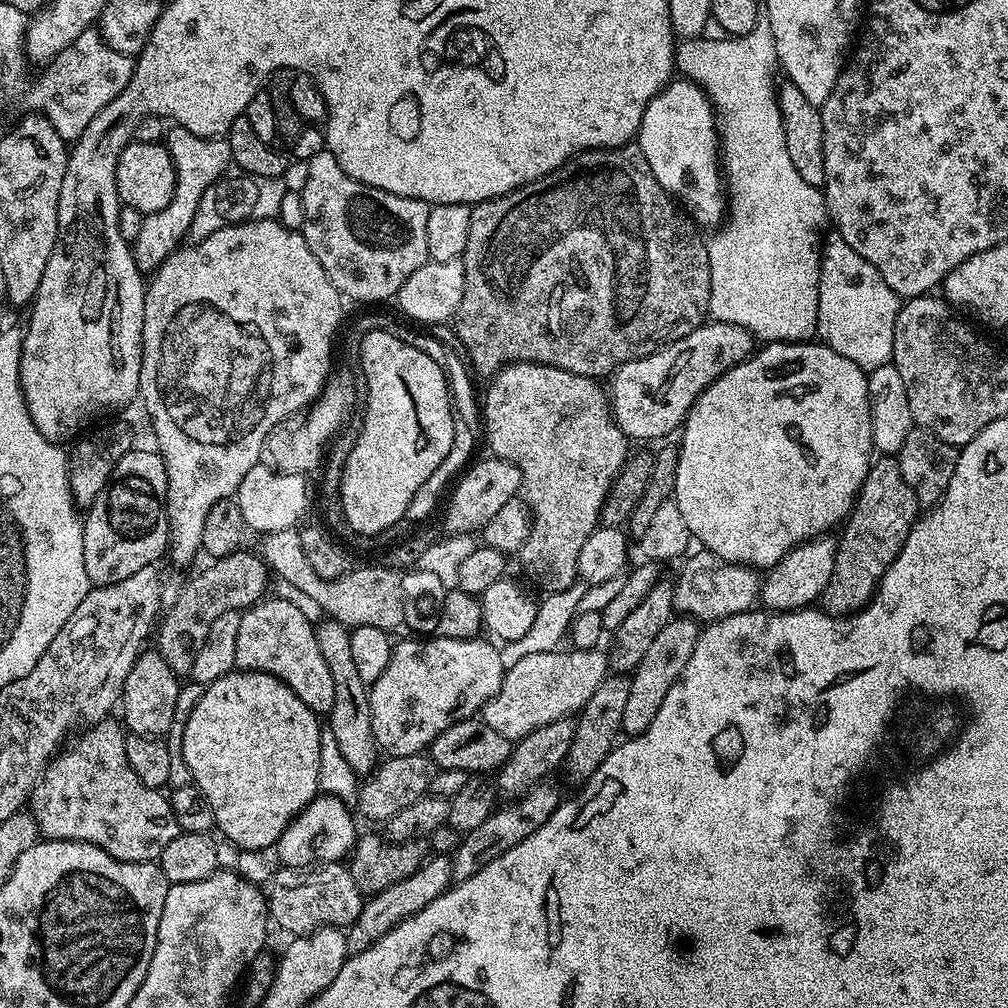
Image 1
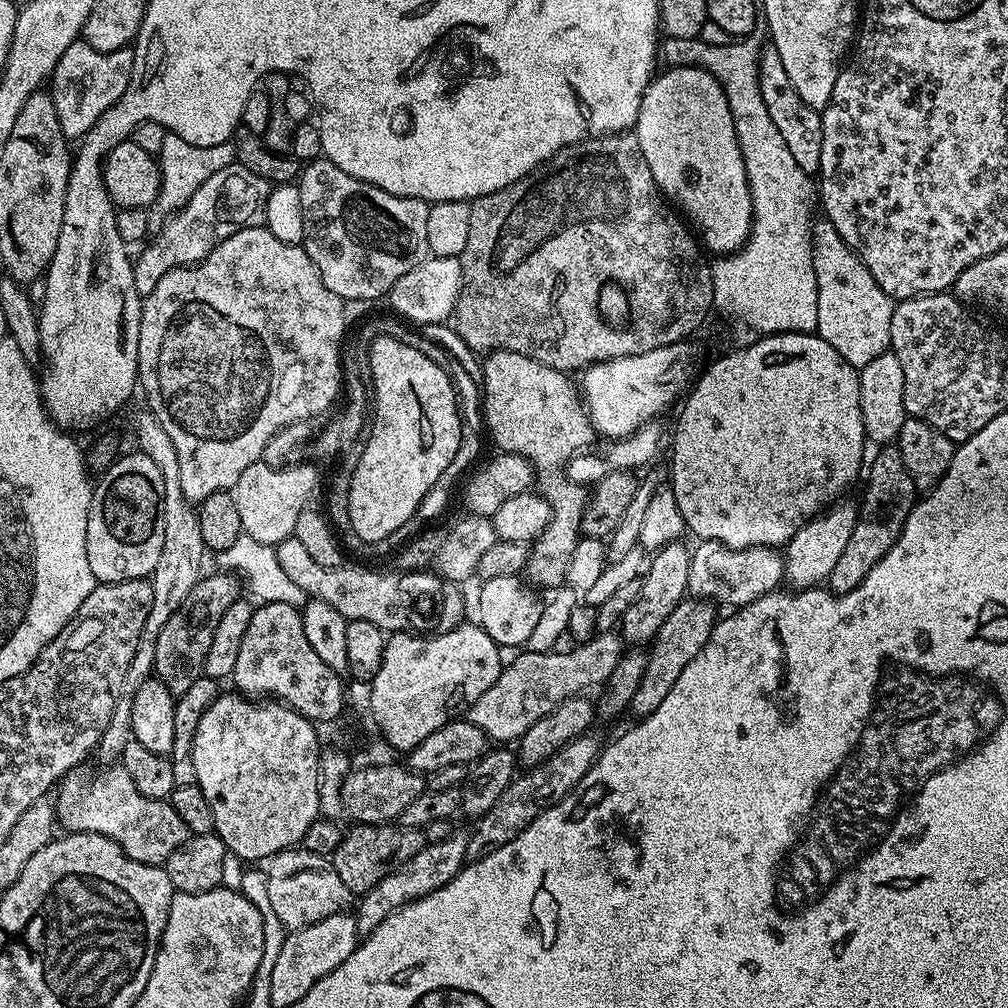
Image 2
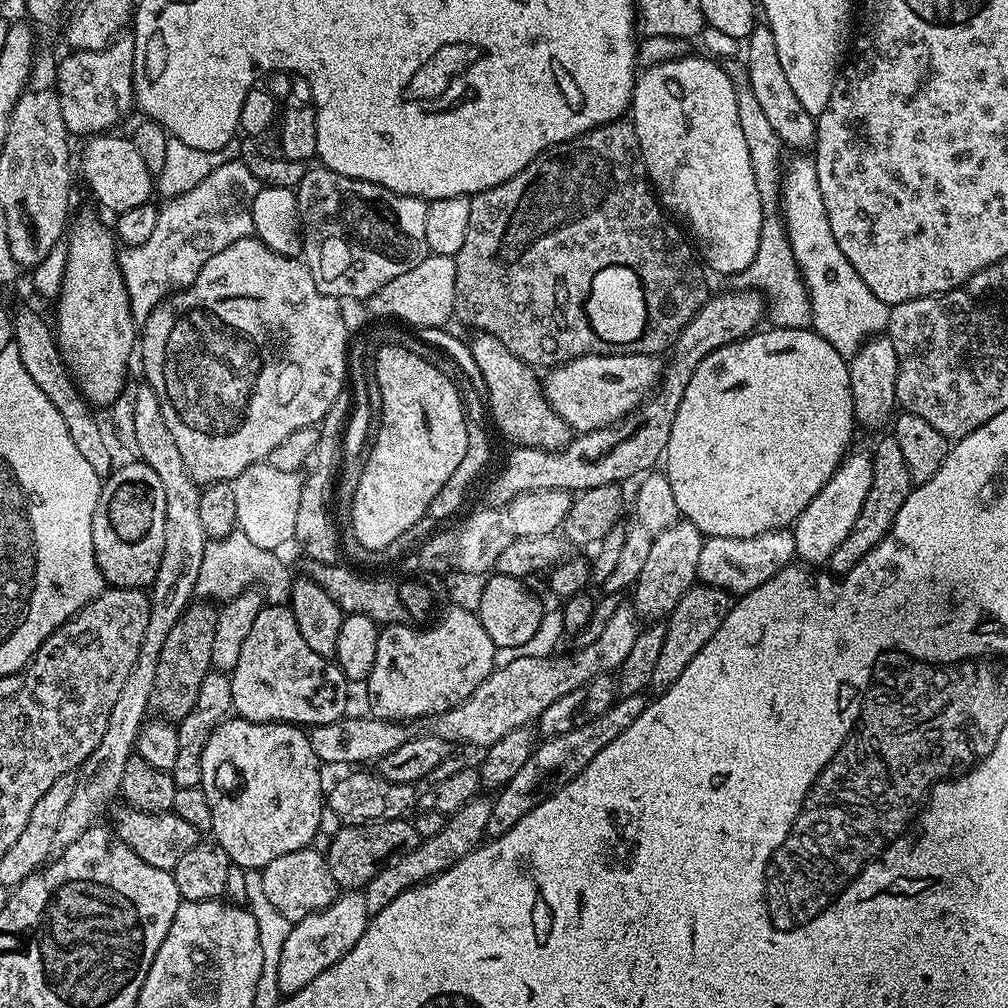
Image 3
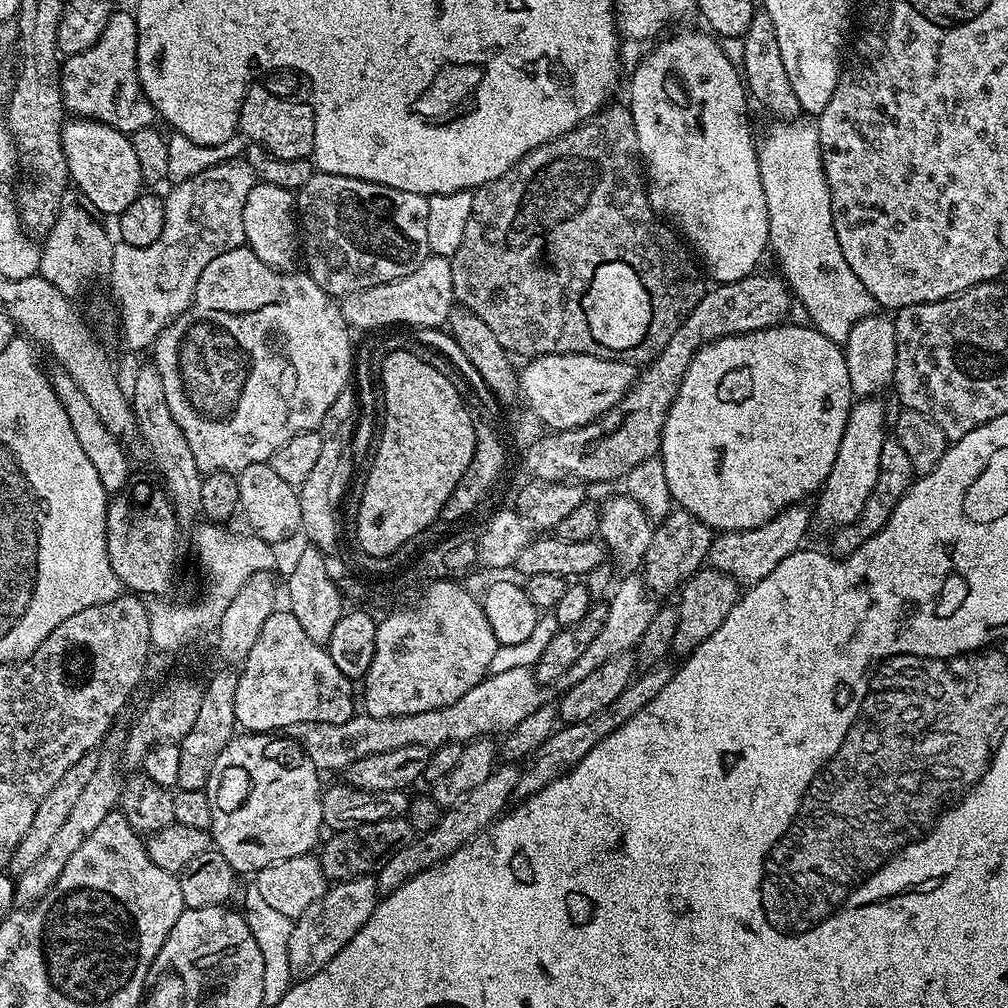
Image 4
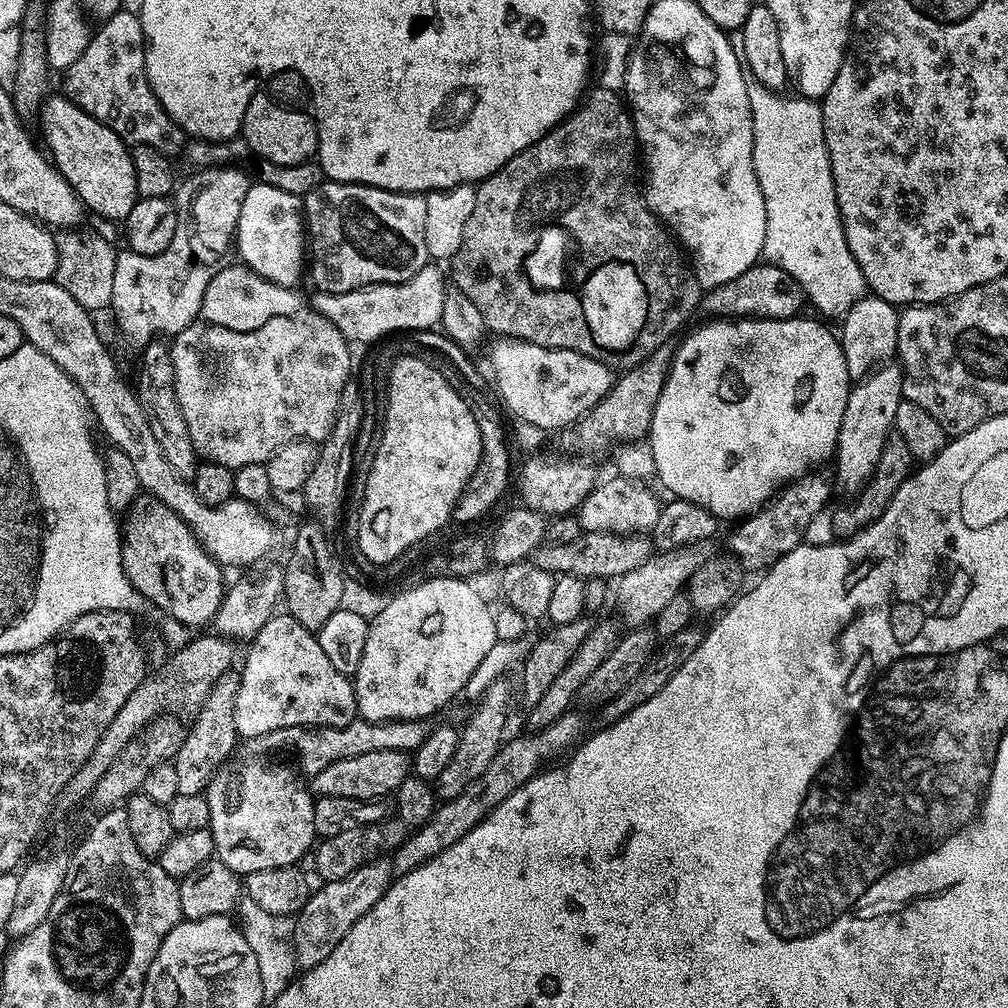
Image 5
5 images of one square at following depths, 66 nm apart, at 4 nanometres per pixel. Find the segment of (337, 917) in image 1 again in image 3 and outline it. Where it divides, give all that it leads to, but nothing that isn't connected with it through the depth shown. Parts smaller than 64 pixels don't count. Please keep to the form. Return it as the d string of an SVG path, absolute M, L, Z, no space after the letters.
M309 846L282 854L282 858L274 858L262 869L262 885L270 903L283 915L284 918L295 922L322 910L334 903L338 889L334 882L334 874L330 874L325 853L315 852L315 847Z

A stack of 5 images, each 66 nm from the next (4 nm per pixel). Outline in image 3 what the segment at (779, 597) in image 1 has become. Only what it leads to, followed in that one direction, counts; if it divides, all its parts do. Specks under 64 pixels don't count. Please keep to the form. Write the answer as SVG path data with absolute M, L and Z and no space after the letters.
M849 451L844 461L836 467L834 474L826 482L826 486L822 486L822 490L808 503L806 510L802 510L802 514L796 519L795 525L791 529L797 557L805 565L827 565L832 559L834 550L838 550L838 546L842 546L846 534L850 534L850 530L854 530L854 522L858 522L858 514L862 514L862 506L866 503L866 494L870 494L870 486L874 482L874 470L872 469L871 455L867 451L856 451Z

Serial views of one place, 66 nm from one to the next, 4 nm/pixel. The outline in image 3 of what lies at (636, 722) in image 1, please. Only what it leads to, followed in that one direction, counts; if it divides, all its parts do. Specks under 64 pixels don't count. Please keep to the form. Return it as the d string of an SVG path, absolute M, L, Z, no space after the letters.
M697 583L680 599L678 606L674 606L674 610L666 618L666 639L662 642L658 662L654 665L650 685L653 693L666 692L670 686L674 686L674 682L678 682L678 674L682 674L682 670L686 670L688 663L694 659L694 654L698 654L698 650L702 650L702 646L710 642L714 630L718 630L718 626L726 618L729 607L729 593L709 584Z

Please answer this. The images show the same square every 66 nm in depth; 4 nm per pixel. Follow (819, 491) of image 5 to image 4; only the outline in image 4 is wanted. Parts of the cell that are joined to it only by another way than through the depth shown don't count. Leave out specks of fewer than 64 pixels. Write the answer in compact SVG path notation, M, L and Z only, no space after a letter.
M797 502L788 505L783 512L772 517L762 526L751 528L745 532L722 532L713 539L708 551L707 563L719 572L730 574L741 585L751 586L757 584L782 558L801 551L804 535L808 532L808 526L814 522L811 511L804 509L803 503Z

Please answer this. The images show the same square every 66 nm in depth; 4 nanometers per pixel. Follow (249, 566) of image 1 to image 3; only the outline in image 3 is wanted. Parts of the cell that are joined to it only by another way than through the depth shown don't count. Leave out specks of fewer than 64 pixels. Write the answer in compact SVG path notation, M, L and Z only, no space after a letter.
M193 602L188 609L174 622L174 630L166 634L166 642L162 646L162 654L158 654L158 670L154 678L151 711L157 717L179 722L190 714L194 702L198 700L198 686L202 686L202 678L213 671L212 651L214 650L214 626L217 609L208 602Z

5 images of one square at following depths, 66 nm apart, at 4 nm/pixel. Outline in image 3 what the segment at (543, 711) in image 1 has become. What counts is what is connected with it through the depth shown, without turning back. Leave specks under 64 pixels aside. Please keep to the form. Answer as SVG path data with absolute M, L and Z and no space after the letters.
M622 606L618 610L614 610L614 618L610 618L610 622L606 622L602 634L598 634L598 638L594 638L594 642L579 645L575 649L577 652L572 652L569 656L556 654L551 658L547 656L514 658L514 662L493 670L484 679L482 686L478 686L478 690L474 690L474 694L470 694L470 698L466 698L448 712L438 713L431 721L431 735L449 742L462 740L466 744L477 744L477 749L483 750L494 742L498 742L498 738L510 734L510 730L529 727L533 722L539 721L542 710L546 710L546 706L550 706L550 702L558 702L558 698L562 698L562 694L570 694L570 690L578 690L578 686L582 686L594 678L619 670L622 662L626 662L626 654L630 654L630 650L634 646L634 638L638 638L641 627L642 624L636 615L635 608Z

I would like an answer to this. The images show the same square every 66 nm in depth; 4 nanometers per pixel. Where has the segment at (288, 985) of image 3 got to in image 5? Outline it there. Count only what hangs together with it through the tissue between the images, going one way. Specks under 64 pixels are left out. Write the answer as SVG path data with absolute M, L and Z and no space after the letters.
M381 858L354 870L346 878L321 883L321 888L309 895L295 919L293 938L297 965L307 970L318 966L318 962L326 962L326 958L330 958L334 951L334 946L338 946L338 942L346 938L354 922L358 922L358 918L362 918L362 914L366 914L366 910L370 910L370 906L374 906L378 898L382 898L393 879L391 863Z

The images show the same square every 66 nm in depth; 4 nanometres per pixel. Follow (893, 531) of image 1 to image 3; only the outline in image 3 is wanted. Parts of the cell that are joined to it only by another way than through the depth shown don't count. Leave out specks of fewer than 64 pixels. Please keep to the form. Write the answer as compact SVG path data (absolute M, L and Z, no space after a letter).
M888 434L876 444L876 449L871 449L872 469L874 470L874 482L870 486L870 494L866 494L866 503L862 506L862 514L858 514L858 522L854 522L854 530L846 534L842 546L834 550L830 561L833 573L843 574L851 570L856 563L864 557L890 530L890 526L896 520L898 510L902 510L902 502L912 492L914 487L910 478L910 470L906 470L906 458L902 458L902 449L898 447L895 435Z

